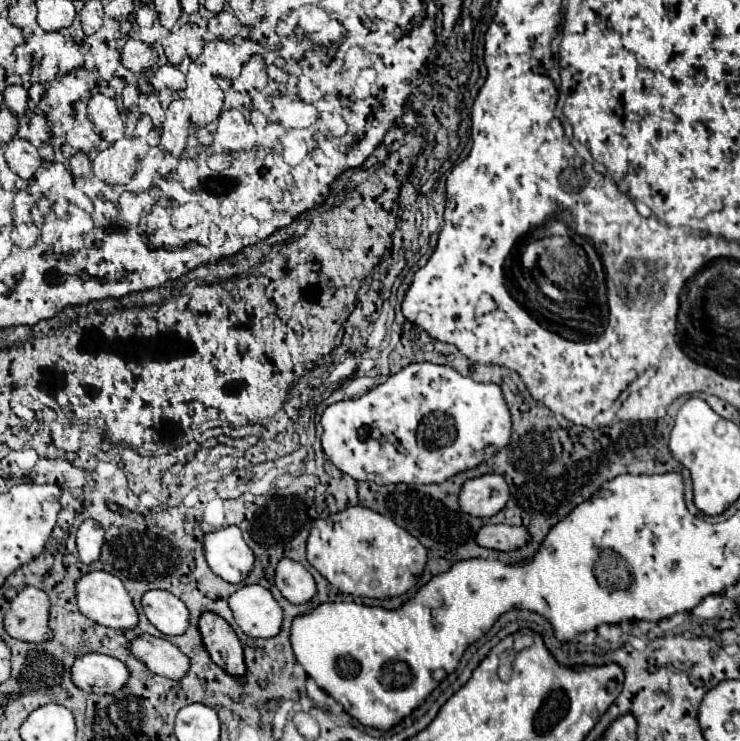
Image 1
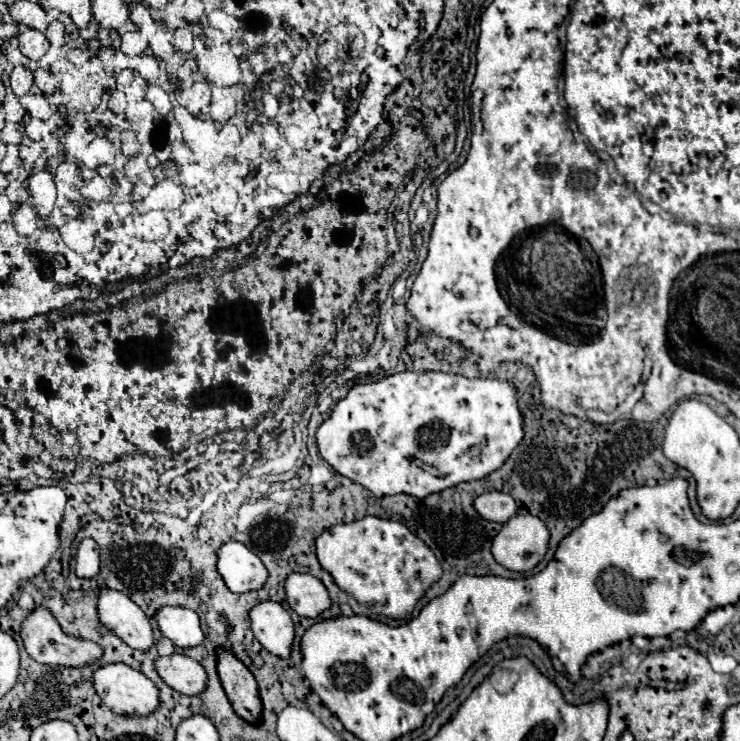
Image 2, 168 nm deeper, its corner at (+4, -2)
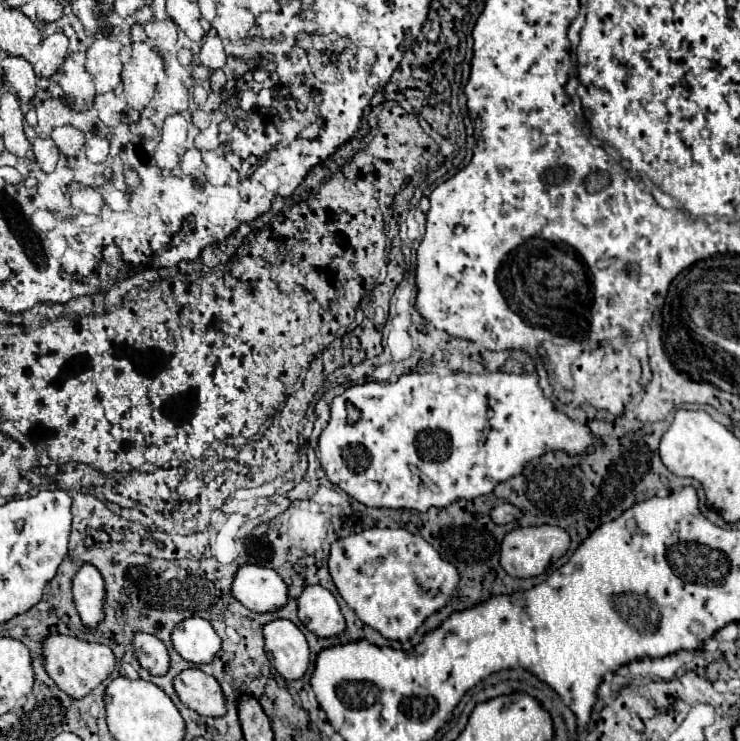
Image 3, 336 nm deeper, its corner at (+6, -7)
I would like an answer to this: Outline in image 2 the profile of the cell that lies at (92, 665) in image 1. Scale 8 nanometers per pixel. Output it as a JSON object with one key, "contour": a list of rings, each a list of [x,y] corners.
{"contour":[[[114,663],[114,665],[104,665],[94,673],[94,689],[98,691],[100,699],[114,711],[116,715],[136,715],[136,717],[148,717],[160,707],[160,691],[158,687],[140,671],[124,665],[124,663]]]}

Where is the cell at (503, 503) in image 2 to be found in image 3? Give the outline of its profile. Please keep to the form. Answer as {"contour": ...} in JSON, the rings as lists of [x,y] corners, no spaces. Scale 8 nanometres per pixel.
{"contour":[[[502,504],[502,506],[492,508],[490,518],[494,518],[494,524],[508,524],[508,522],[520,518],[520,510],[510,504]]]}

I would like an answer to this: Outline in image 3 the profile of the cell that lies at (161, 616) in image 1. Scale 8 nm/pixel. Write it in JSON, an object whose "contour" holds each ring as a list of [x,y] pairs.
{"contour":[[[186,618],[178,626],[174,626],[172,634],[174,650],[188,662],[206,664],[220,650],[220,638],[204,618]]]}

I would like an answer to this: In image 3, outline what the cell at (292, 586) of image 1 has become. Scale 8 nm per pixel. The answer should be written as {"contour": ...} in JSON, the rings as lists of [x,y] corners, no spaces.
{"contour":[[[320,584],[306,586],[298,596],[298,618],[316,636],[336,636],[344,632],[344,618],[336,598]]]}

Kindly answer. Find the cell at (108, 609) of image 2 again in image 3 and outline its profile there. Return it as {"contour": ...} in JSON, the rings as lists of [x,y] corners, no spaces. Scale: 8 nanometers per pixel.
{"contour":[[[134,634],[134,656],[152,676],[168,672],[168,650],[152,634]]]}

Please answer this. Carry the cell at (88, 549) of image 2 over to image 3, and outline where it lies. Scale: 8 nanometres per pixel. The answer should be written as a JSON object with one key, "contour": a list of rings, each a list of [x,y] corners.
{"contour":[[[90,562],[82,564],[72,580],[74,602],[82,622],[92,628],[102,620],[102,604],[104,604],[104,580],[96,566]]]}

